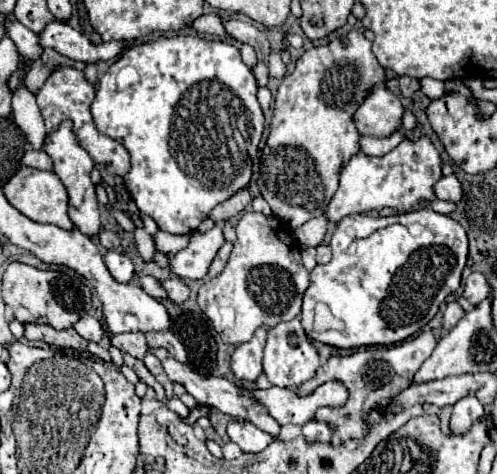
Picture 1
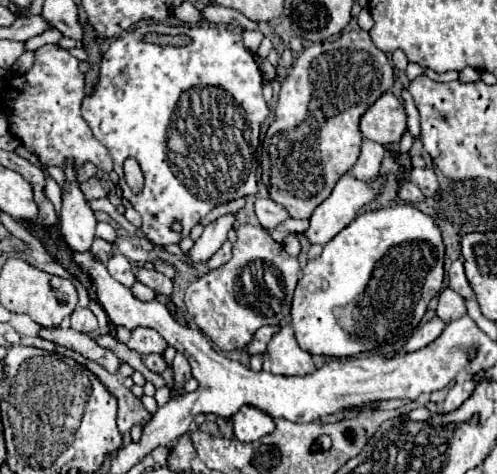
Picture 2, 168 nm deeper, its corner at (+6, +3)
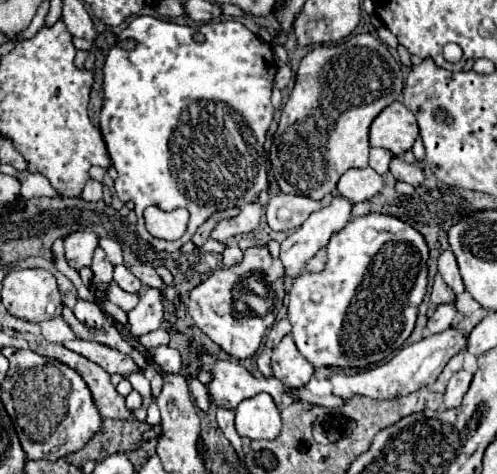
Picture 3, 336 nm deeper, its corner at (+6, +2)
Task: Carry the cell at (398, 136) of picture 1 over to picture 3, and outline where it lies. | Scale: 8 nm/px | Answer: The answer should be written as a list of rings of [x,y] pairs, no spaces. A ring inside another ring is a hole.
[[[352,168],[344,172],[344,176],[338,182],[338,194],[348,196],[354,204],[362,200],[370,200],[382,190],[382,176],[368,168]]]

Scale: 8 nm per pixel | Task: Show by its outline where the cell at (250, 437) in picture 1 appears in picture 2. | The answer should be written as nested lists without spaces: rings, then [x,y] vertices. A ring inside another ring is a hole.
[[[240,407],[240,411],[232,417],[234,421],[234,435],[238,441],[250,443],[274,431],[274,419],[260,411],[258,407]]]

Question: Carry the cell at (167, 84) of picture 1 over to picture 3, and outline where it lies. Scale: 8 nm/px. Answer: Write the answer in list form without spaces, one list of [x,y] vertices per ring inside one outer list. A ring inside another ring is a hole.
[[[138,16],[118,34],[118,40],[126,38],[134,38],[138,46],[134,50],[112,46],[106,56],[100,130],[112,166],[118,172],[116,194],[122,202],[132,200],[136,204],[134,212],[138,216],[136,228],[140,238],[150,242],[156,250],[176,252],[214,212],[254,202],[268,186],[264,170],[264,136],[274,118],[270,94],[276,62],[272,48],[234,20],[208,22],[192,28],[152,16]],[[150,204],[162,210],[186,208],[190,212],[186,234],[174,242],[150,236],[142,218],[144,208]]]

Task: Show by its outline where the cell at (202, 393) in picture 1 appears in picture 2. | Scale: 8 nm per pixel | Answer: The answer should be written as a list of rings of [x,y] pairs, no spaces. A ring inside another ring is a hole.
[[[136,327],[126,345],[130,349],[138,351],[140,355],[144,355],[144,353],[164,353],[164,349],[166,349],[166,341],[160,337],[160,333],[152,331],[148,327]]]

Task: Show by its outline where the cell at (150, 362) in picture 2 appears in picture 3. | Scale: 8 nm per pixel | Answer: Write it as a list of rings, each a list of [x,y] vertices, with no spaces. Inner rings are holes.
[[[160,346],[160,348],[156,348],[152,360],[154,360],[154,364],[158,364],[158,366],[162,368],[162,372],[172,372],[172,374],[176,374],[176,372],[180,370],[180,366],[182,366],[180,354],[178,354],[174,348],[170,348],[170,346]]]

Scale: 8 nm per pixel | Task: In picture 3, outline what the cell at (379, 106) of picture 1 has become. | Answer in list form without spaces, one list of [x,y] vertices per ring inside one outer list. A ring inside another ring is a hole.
[[[392,102],[390,106],[386,106],[370,126],[370,146],[386,148],[394,156],[410,150],[416,136],[416,118],[402,102]]]

